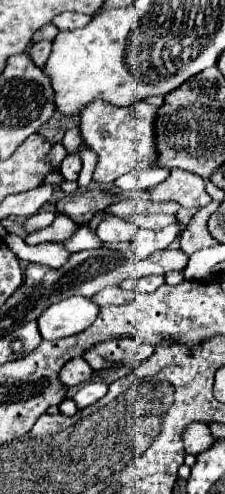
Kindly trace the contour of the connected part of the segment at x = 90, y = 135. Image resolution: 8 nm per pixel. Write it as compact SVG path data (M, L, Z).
M93 102L81 112L79 130L83 144L97 154L97 166L93 172L95 182L113 182L135 168L157 168L157 138L153 132L153 120L157 120L157 108L147 102L137 102L129 108Z

